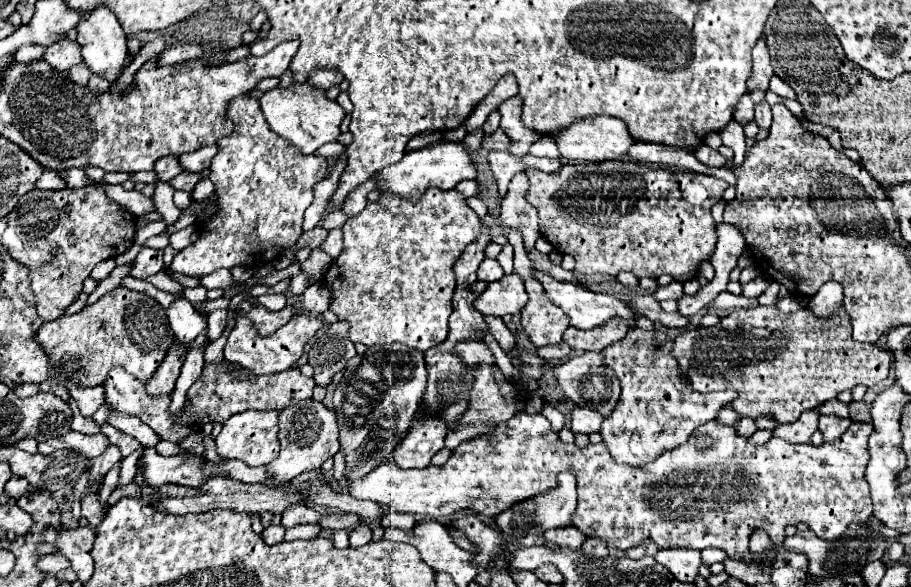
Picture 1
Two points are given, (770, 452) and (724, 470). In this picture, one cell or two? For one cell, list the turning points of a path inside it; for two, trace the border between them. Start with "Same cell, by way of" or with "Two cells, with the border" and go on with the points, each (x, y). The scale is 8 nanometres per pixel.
Same cell, by way of (760, 458), (756, 462)

